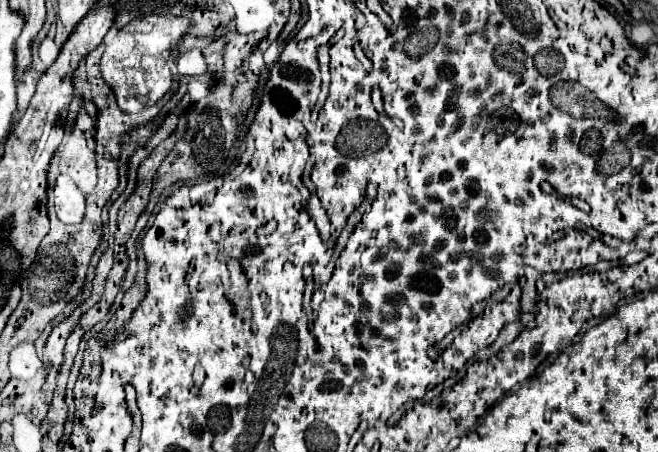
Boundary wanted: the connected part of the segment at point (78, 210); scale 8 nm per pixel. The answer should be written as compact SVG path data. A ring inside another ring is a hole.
M60 174L50 190L54 210L64 224L78 224L84 218L84 194L70 180L70 176Z

